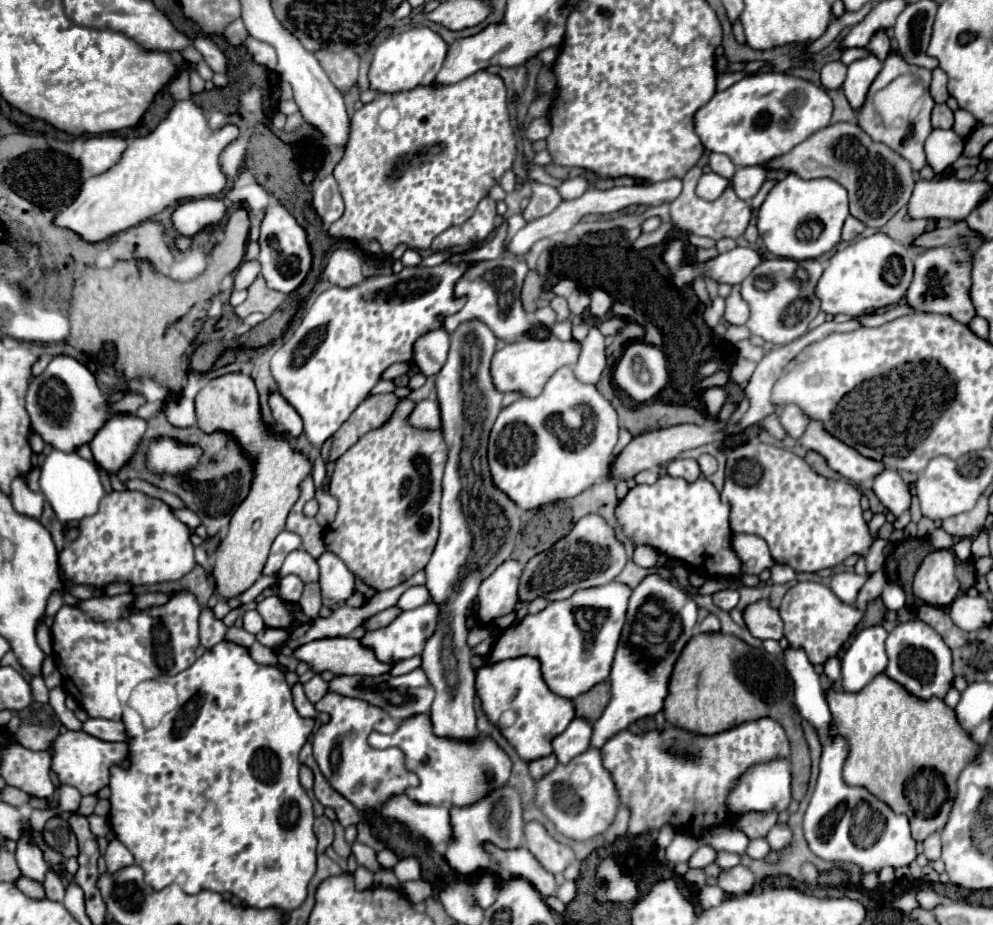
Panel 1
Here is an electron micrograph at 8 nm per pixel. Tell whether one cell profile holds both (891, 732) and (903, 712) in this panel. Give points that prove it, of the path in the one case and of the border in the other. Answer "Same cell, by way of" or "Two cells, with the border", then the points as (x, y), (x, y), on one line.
Same cell, by way of (895, 732)

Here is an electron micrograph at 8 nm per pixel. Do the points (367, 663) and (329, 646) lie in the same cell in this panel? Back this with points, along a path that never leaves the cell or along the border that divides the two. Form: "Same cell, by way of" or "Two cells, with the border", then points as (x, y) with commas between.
Same cell, by way of (348, 656)

